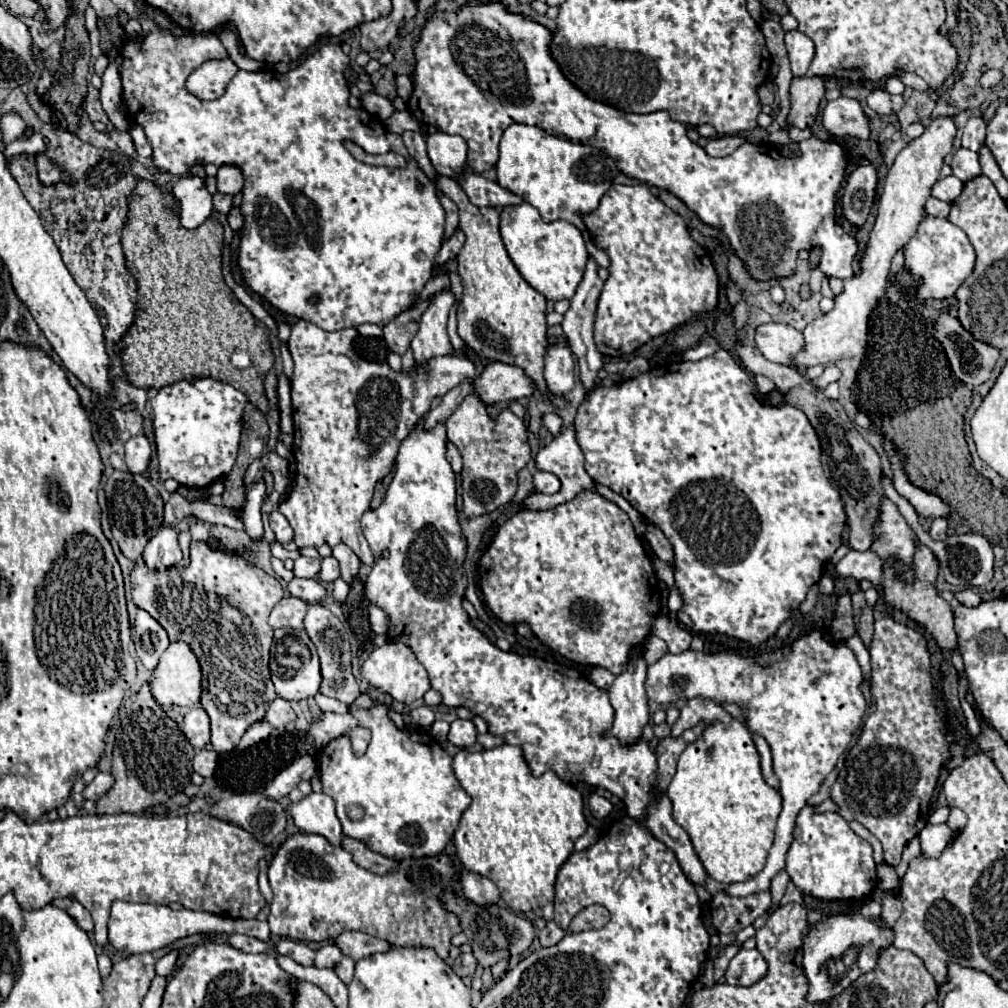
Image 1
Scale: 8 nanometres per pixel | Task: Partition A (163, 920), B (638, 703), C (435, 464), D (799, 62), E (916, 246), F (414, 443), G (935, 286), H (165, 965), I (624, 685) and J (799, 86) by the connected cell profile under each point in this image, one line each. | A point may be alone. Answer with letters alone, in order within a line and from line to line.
A
B I
C F
D
E G
H
J

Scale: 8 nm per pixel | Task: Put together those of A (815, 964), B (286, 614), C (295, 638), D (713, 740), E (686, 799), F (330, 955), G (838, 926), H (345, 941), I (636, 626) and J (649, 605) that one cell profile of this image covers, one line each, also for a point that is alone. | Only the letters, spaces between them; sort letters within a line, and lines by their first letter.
A G
B
C
D E
F
H
I J

